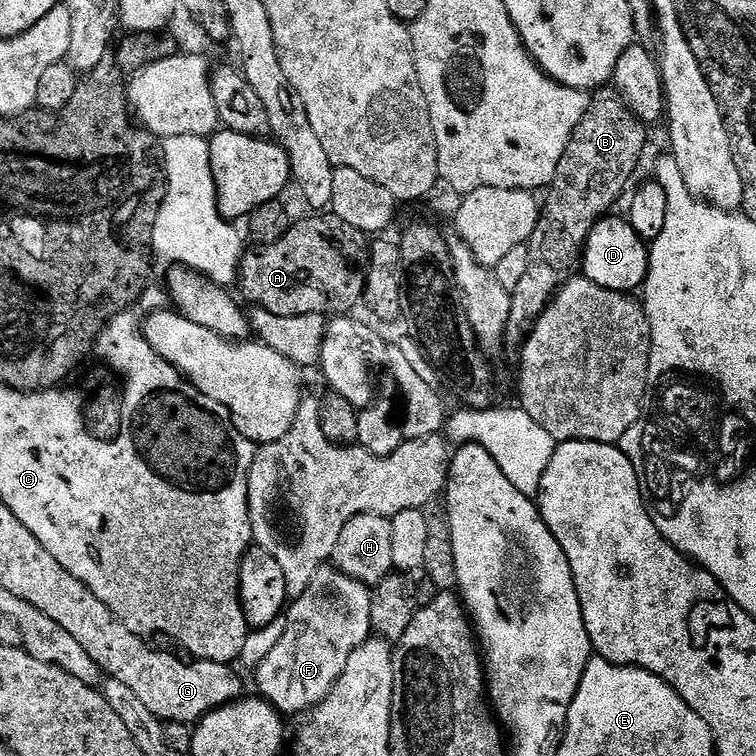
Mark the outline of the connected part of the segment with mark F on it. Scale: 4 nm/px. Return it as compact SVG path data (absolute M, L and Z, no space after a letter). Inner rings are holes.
M335 566L319 568L310 586L306 586L306 594L291 601L286 612L288 629L256 668L257 693L281 714L303 714L321 704L342 670L346 670L350 654L373 635L371 609L369 585L350 578Z

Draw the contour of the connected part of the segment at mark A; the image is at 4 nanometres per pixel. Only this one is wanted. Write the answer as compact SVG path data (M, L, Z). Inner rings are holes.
M308 214L305 220L297 219L288 233L278 242L252 246L240 257L238 288L244 291L249 305L270 310L279 316L301 316L302 314L348 314L352 307L364 298L364 287L368 277L369 237L350 222L331 214Z

